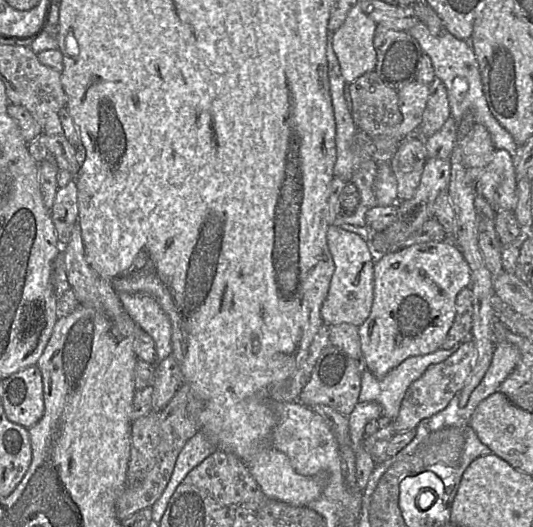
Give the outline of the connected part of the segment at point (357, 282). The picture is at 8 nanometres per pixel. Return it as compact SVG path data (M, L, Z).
M337 225L329 226L327 244L335 269L320 310L323 323L328 327L342 323L359 327L369 316L373 303L375 259L367 241Z

